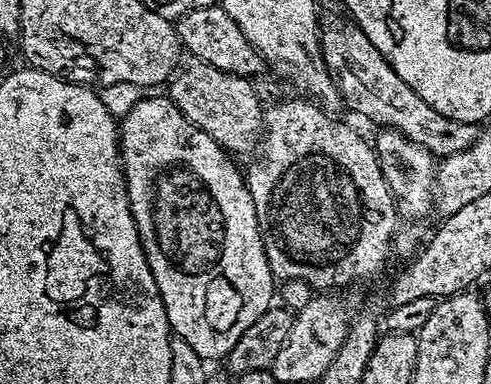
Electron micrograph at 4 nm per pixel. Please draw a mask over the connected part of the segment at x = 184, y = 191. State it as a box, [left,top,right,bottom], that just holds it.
[118,96,277,360]

